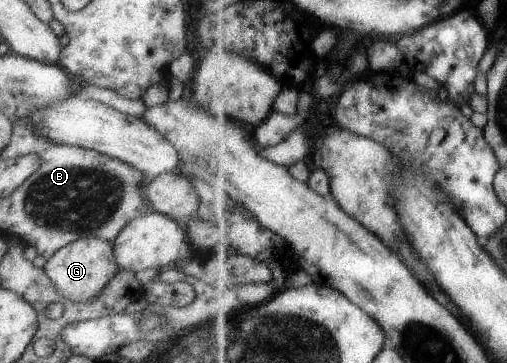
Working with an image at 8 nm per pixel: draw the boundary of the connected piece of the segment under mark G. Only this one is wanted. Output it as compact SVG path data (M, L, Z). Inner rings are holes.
M84 237L65 244L48 257L43 266L56 292L75 303L83 303L94 298L114 276L117 268L112 245L98 237Z

